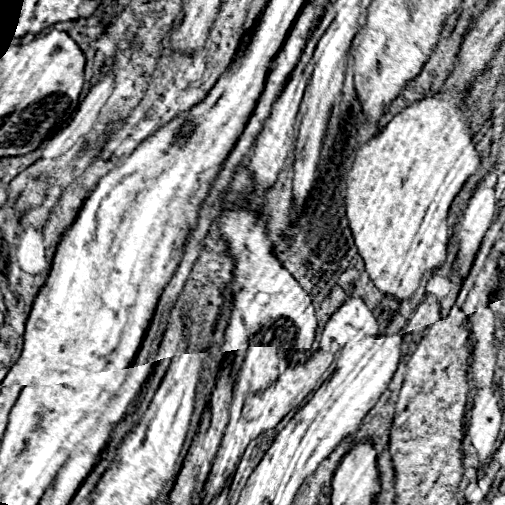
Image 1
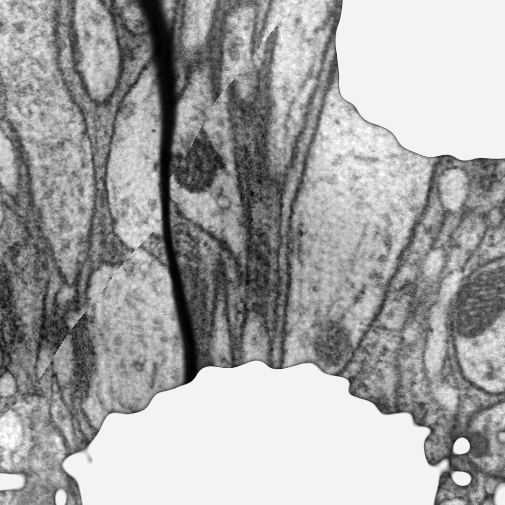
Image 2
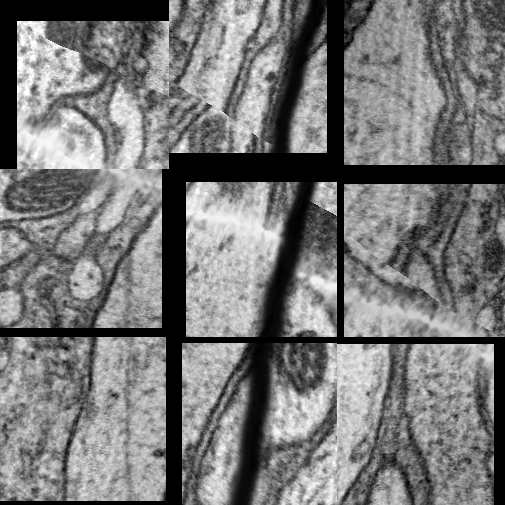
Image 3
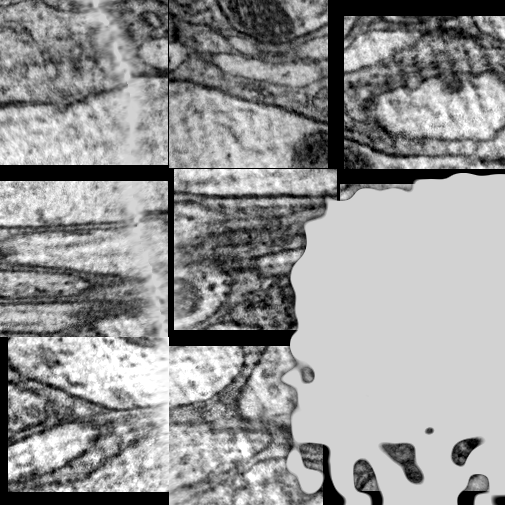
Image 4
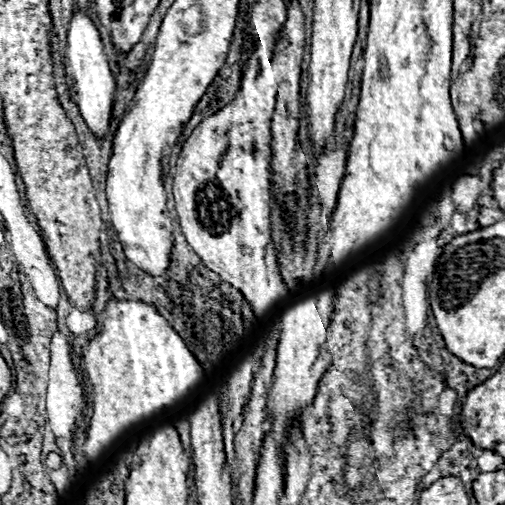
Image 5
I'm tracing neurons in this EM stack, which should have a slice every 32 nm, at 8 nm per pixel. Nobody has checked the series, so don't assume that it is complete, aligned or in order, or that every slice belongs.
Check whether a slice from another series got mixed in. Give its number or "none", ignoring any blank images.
none

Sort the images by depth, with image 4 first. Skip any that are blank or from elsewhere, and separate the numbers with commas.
4, 3, 2, 1, 5

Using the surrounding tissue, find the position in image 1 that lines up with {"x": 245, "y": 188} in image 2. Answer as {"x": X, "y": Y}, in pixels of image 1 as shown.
{"x": 229, "y": 302}

